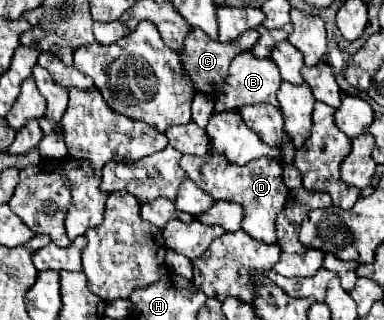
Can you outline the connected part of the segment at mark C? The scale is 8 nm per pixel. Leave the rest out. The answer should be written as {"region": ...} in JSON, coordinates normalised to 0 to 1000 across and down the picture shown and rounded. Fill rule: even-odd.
{"region":[[[500,88],[464,169],[469,169],[474,213],[490,225],[490,238],[505,256],[505,281],[516,281],[536,300],[552,300],[557,281],[573,281],[583,263],[583,244],[594,231],[594,206],[609,188],[609,175],[620,175],[635,156],[651,156],[667,138],[667,125],[672,125],[667,94],[641,94],[641,106],[630,106],[630,119],[615,119],[609,131],[568,131],[568,125],[552,125],[536,100]]]}

